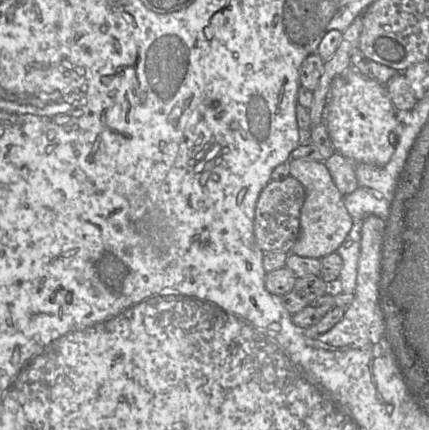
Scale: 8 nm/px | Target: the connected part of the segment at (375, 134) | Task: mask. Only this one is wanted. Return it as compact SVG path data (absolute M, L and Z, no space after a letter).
M353 68L334 78L329 103L323 112L323 122L334 150L355 164L382 167L390 161L395 151L396 109L385 85Z

